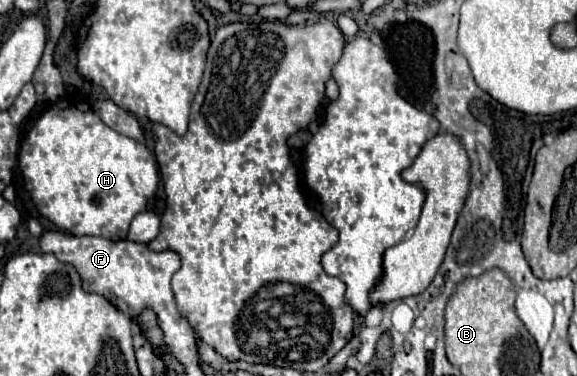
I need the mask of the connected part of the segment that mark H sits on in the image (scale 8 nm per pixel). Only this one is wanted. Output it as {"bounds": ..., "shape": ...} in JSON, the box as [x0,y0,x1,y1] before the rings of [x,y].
{"bounds":[19,99,159,239],"shape":[[[61,99],[45,111],[29,129],[19,151],[19,169],[27,191],[39,213],[71,235],[95,235],[107,239],[125,239],[131,219],[145,211],[147,199],[159,183],[157,161],[149,149],[131,137],[107,127],[99,115],[79,99]]]}

